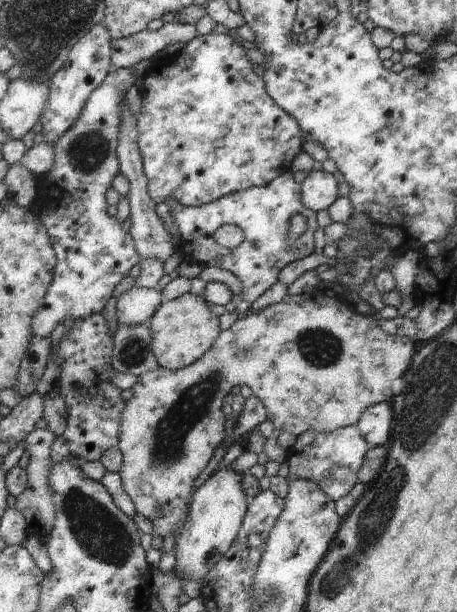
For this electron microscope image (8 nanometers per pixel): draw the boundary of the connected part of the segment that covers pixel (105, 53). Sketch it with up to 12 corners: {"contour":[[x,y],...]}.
{"contour":[[97,24],[50,82],[40,120],[57,144],[112,71],[111,32]]}

